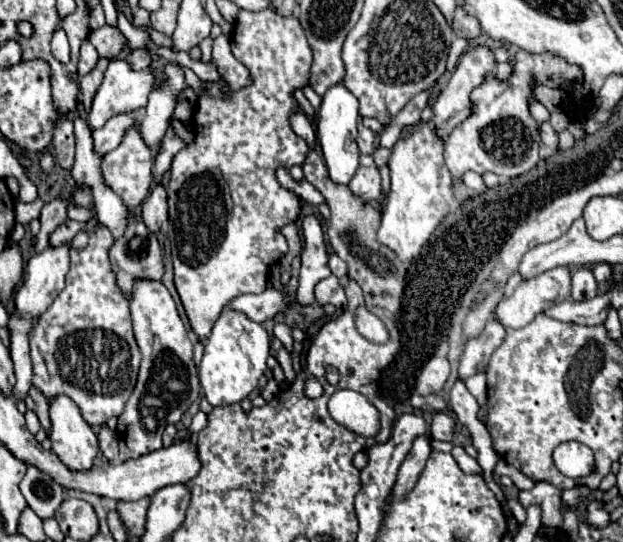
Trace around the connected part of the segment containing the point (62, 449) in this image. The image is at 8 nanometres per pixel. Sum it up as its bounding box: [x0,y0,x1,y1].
[50,396,98,472]

